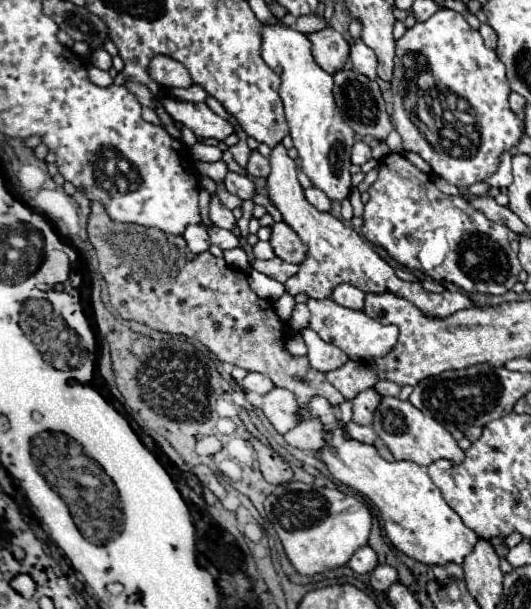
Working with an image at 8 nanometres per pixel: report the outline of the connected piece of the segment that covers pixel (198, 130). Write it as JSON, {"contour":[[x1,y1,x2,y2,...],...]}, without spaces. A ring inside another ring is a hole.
{"contour":[[164,91,162,95,164,95,162,101,168,115,172,115,172,119,182,123,184,127,192,129,196,137,212,137,216,141,224,141,228,135,236,133,232,123,216,115,206,103,182,103,172,99]]}

